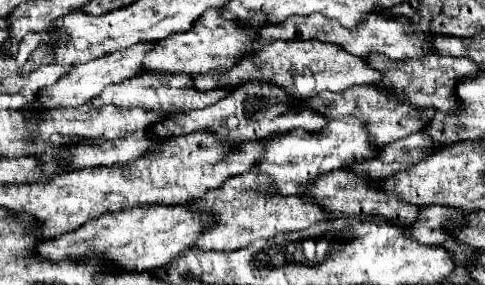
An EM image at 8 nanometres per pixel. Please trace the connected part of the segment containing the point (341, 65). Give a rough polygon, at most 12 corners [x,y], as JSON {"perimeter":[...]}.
{"perimeter":[[318,40],[270,42],[198,90],[270,82],[296,100],[376,84],[364,58]]}

